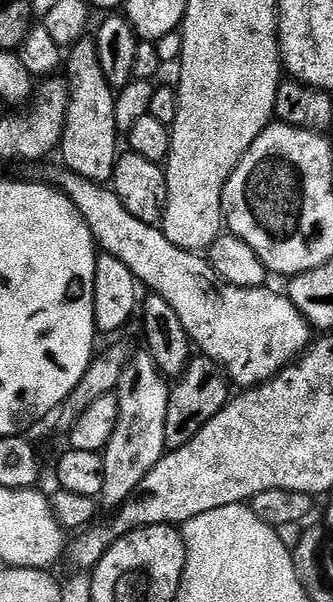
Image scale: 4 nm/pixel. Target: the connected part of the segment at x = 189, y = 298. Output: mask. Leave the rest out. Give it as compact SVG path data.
M68 171L60 172L54 175L52 184L71 199L71 203L93 233L93 240L99 246L100 252L109 253L115 259L119 259L144 288L146 285L146 290L160 294L175 311L189 341L196 348L198 345L202 349L200 352L210 362L221 364L225 368L224 376L229 381L231 379L235 384L243 385L241 387L256 386L262 379L280 373L294 358L306 352L311 341L311 329L297 308L289 302L288 296L281 294L280 297L279 294L272 293L269 287L237 289L233 285L222 283L204 256L175 247L165 238L165 234L157 225L148 225L135 219L135 215L131 215L131 211L123 207L120 195L113 192L112 188L96 181L88 181Z

